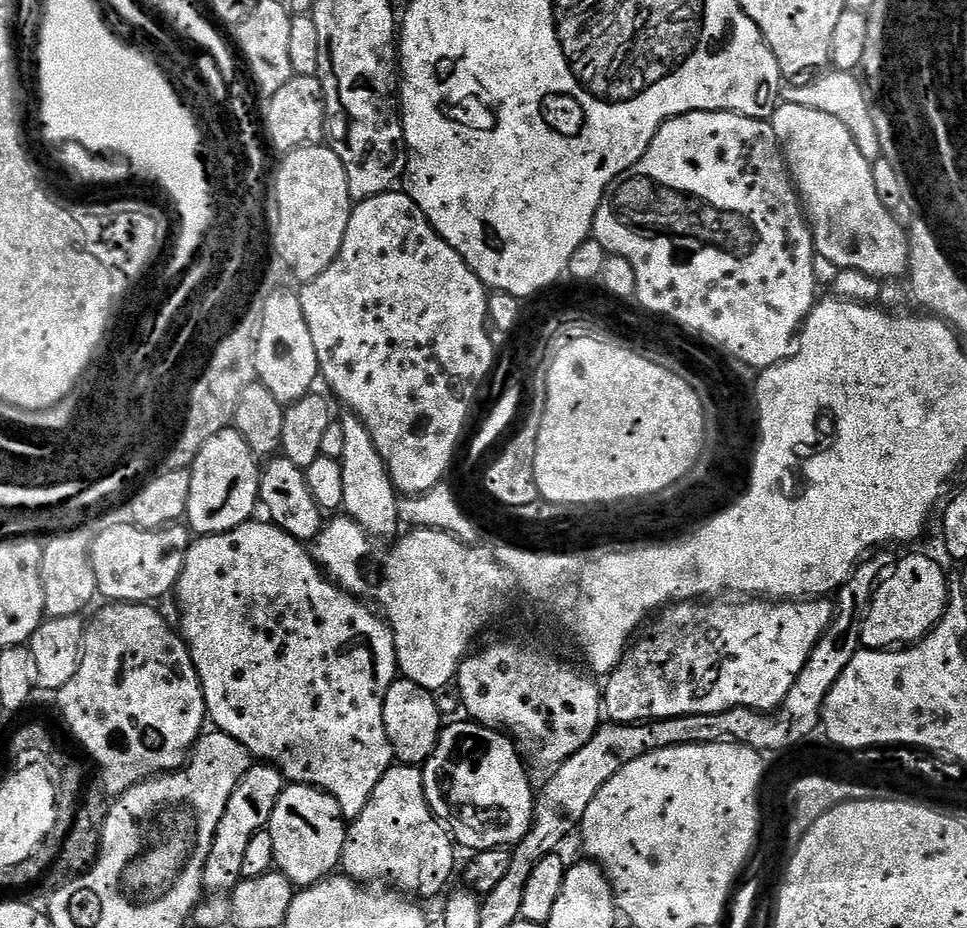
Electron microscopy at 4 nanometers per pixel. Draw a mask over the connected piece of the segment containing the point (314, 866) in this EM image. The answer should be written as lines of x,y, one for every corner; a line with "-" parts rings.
289,783
274,806
267,829
274,838
275,867
297,889
326,880
340,868
340,855
348,833
335,797
313,784

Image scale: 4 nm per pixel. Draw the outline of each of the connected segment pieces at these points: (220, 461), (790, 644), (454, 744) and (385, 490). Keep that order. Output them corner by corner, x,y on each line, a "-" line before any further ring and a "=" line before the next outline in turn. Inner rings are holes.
235,430
214,434
210,442
200,447
192,462
187,527
197,537
213,536
234,530
253,519
260,504
261,471
257,456
252,453
250,446
246,446
246,438
242,438
242,434
=
716,598
713,600
716,600
713,604
704,604
708,602
680,602
677,603
675,607
665,607
663,611
651,621
651,624
653,623
652,629
650,629
644,637
641,635
639,639
625,651
624,657
620,660
620,665
607,677
606,683
608,683
608,685
605,683
602,688
604,710
607,719
611,721
611,723
643,724
654,720
678,718
679,716
693,716
694,714
718,714
731,708
737,708
738,706
753,708
755,712
775,713
777,709
779,709
781,702
786,698
786,694
790,694
790,686
794,686
798,674
802,674
806,662
812,657
816,640
822,638
822,634
830,626
832,613
834,611
833,601
828,598
778,601
771,598
748,598
743,601
745,604
727,604
724,598
-
792,620
800,620
801,629
796,628
796,624
-
803,631
808,632
809,640
803,640
=
472,720
448,723
441,729
434,754
422,768
423,786
431,810
452,833
453,839
470,852
513,847
520,843
535,820
535,787
532,788
521,753
511,737
=
344,414
338,422
342,426
345,441
342,446
342,488
343,511
352,520
359,522
368,535
376,540
393,539
402,526
402,513
400,510
400,496
393,486
385,462
378,454
369,429
354,414

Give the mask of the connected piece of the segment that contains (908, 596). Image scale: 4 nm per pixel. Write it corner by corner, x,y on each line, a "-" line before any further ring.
904,556
891,572
892,569
877,583
868,615
860,627
860,642
863,647
891,650
897,646
914,644
923,636
927,636
930,629
940,621
948,605
949,573
944,572
943,566
938,561
931,560
928,556

